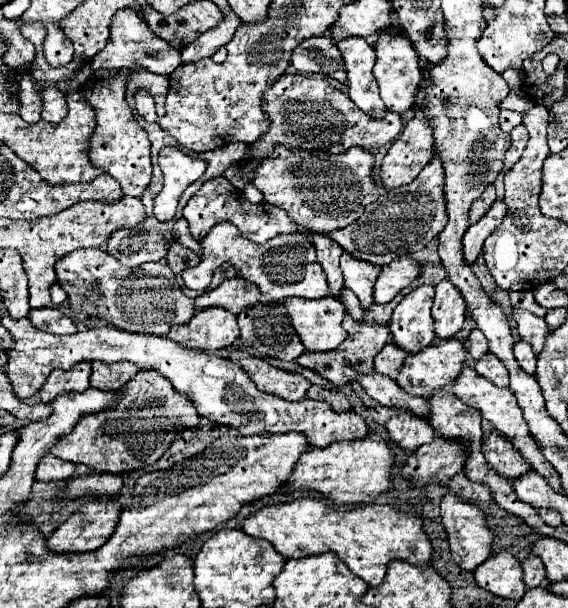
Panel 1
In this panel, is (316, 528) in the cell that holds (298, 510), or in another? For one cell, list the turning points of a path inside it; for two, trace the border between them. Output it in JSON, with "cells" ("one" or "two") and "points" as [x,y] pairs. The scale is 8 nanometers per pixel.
{"cells":"one","points":[[305,530]]}

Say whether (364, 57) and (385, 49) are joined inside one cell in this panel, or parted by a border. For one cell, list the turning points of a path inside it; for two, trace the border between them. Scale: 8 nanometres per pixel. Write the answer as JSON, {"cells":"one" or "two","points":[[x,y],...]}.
{"cells":"two","points":[[372,40],[376,54],[373,76],[377,81],[381,100],[385,103],[387,110]]}

